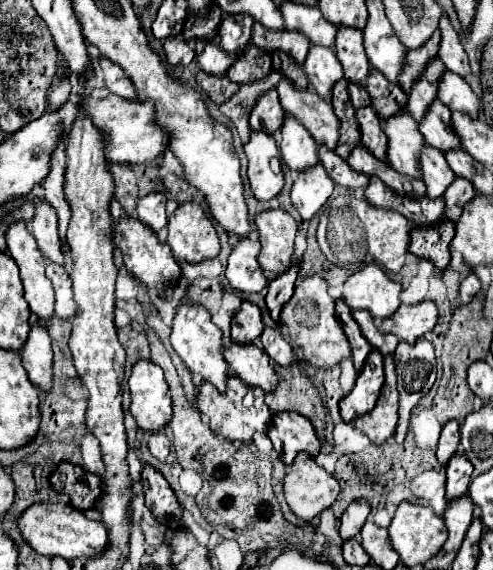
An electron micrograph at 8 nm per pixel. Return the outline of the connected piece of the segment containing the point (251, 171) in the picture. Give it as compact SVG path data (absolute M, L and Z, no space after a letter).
M251 130L249 142L245 144L249 158L247 176L251 190L257 200L271 200L283 188L283 160L271 134Z

